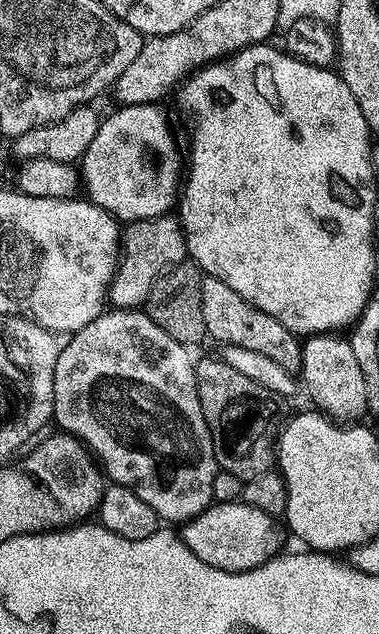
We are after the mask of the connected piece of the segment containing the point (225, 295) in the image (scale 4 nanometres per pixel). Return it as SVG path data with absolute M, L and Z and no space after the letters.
M204 276L201 283L201 315L205 319L207 337L221 341L222 346L237 345L247 347L266 358L273 359L278 366L291 374L298 374L303 367L303 346L300 338L285 328L273 315L265 315L257 307L253 307L233 287L221 283L221 279Z

